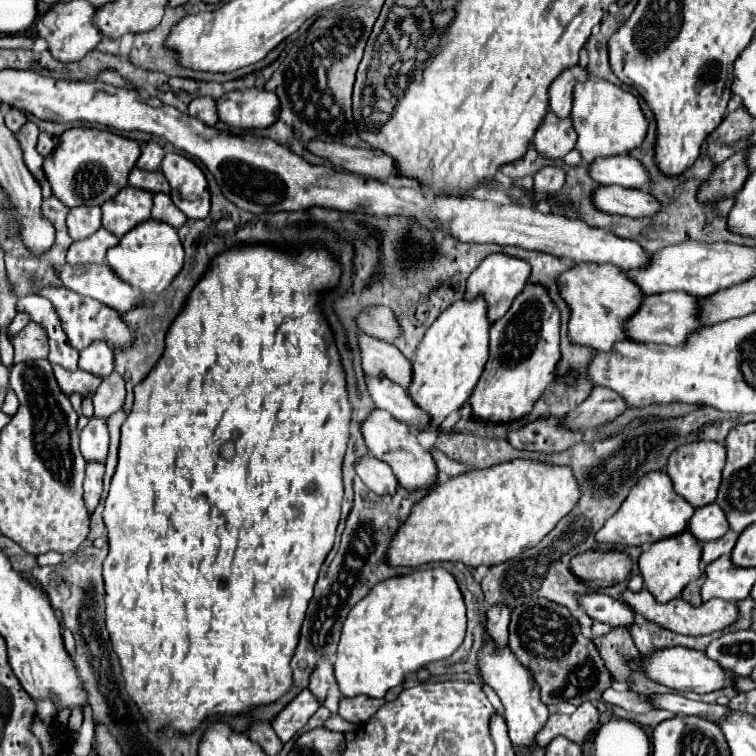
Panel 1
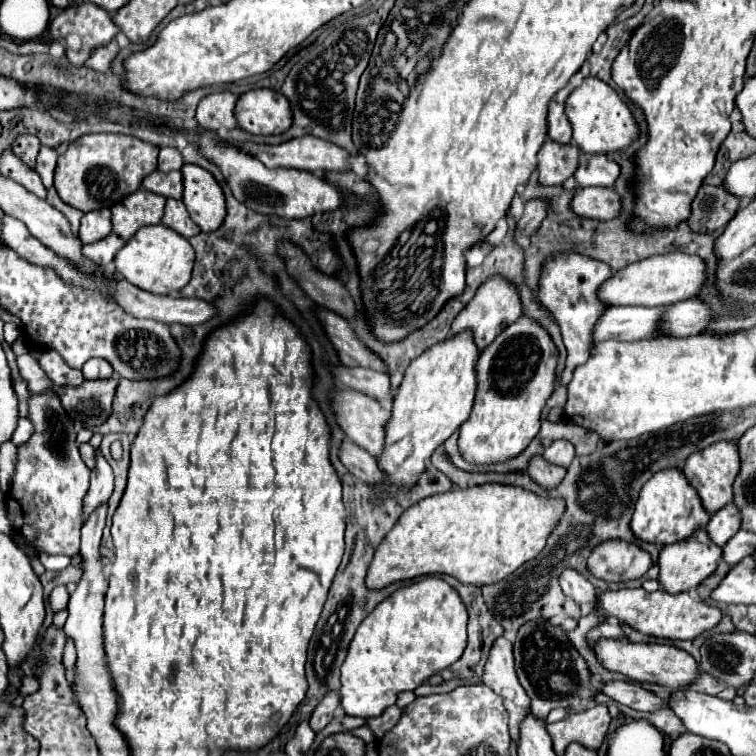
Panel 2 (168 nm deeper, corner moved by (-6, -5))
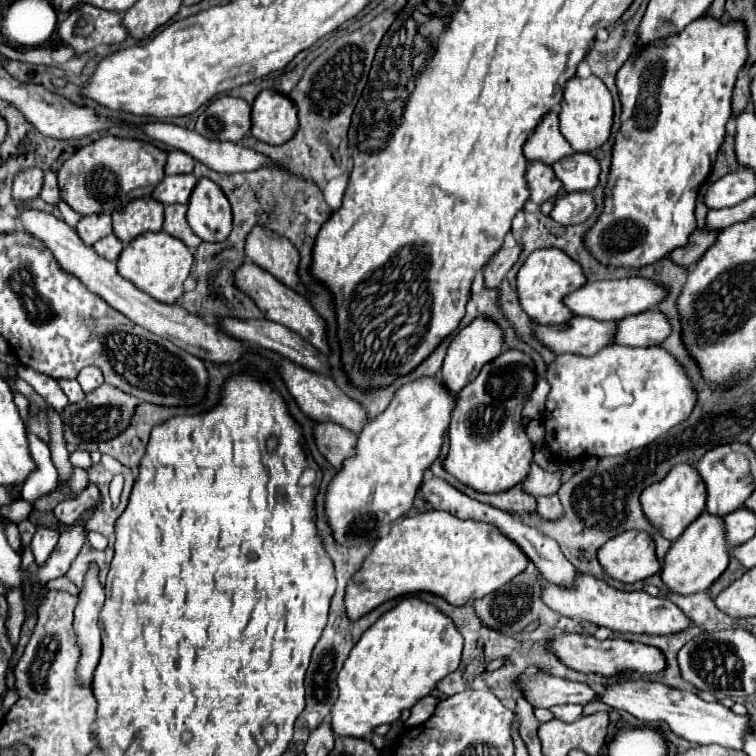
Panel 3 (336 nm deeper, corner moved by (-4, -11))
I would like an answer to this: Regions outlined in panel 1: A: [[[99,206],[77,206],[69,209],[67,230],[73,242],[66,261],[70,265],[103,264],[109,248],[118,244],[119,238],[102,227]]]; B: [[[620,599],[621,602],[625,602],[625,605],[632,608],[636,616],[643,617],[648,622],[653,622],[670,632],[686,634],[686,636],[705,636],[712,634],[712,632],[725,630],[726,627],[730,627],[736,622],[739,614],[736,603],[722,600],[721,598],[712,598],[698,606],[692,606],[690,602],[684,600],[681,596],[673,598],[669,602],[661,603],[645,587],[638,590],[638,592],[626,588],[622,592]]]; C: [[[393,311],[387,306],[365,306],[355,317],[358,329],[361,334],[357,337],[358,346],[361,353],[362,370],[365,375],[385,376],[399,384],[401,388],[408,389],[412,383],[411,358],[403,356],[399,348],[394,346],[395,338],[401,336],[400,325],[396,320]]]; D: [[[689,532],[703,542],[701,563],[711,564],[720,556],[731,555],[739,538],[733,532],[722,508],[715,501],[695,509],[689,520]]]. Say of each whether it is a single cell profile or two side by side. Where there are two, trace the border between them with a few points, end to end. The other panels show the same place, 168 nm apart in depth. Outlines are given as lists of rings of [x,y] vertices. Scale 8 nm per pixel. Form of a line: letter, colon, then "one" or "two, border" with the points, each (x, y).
A: two, border (101, 227), (87, 237), (73, 241)
B: one
C: two, border (361, 333), (366, 333), (374, 338), (392, 343)
D: two, border (730, 530), (722, 537), (703, 543)

